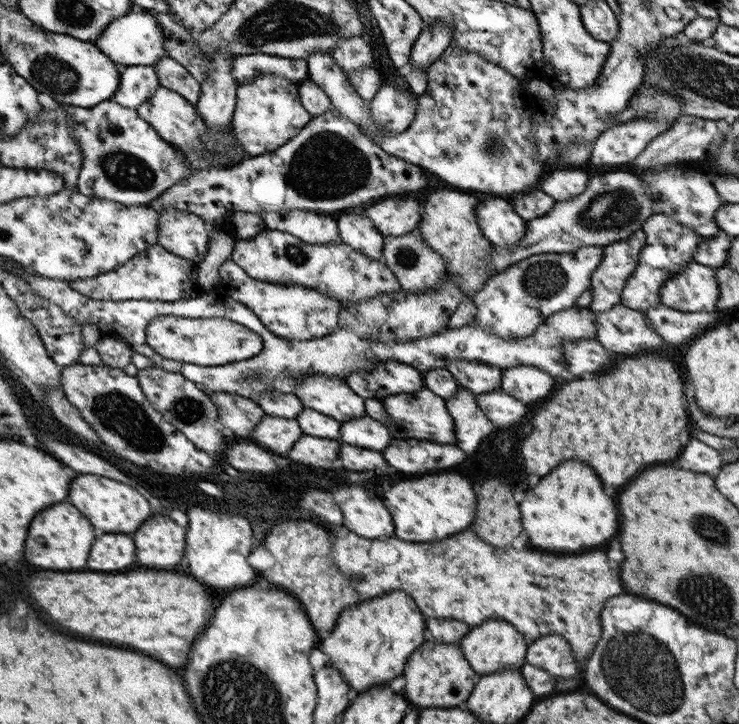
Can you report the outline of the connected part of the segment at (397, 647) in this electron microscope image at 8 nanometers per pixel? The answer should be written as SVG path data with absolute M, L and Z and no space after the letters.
M389 592L367 600L365 606L345 608L337 618L333 632L318 644L319 649L329 656L329 664L341 672L349 688L355 688L351 692L360 693L399 676L407 656L425 640L423 632L425 624L413 600L409 600L405 592Z

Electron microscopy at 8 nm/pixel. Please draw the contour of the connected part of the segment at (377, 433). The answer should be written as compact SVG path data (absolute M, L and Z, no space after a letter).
M368 415L341 422L339 440L347 444L381 452L392 439L387 427Z

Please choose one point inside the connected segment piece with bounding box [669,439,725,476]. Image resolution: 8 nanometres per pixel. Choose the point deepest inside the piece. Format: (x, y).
(696, 456)

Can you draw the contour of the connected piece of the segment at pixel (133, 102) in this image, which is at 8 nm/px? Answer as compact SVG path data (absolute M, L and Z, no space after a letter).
M125 66L119 68L118 85L112 100L128 109L142 105L158 87L158 80L152 66Z

